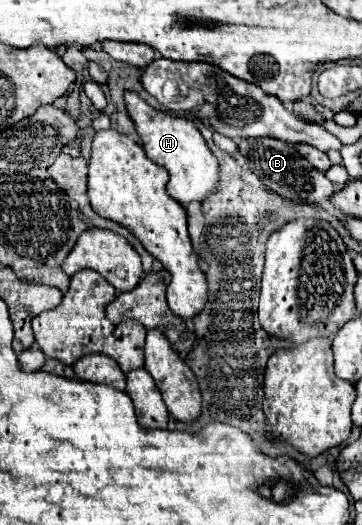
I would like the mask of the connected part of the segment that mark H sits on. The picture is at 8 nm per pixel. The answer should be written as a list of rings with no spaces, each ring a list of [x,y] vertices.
[[[126,91],[124,101],[128,115],[134,121],[136,131],[144,143],[142,147],[146,155],[170,173],[168,195],[172,195],[184,209],[192,201],[202,201],[204,197],[208,197],[218,185],[218,161],[206,147],[206,141],[200,135],[198,127],[188,117],[172,115],[168,111],[158,111],[150,107],[144,99],[138,97],[138,93]]]

